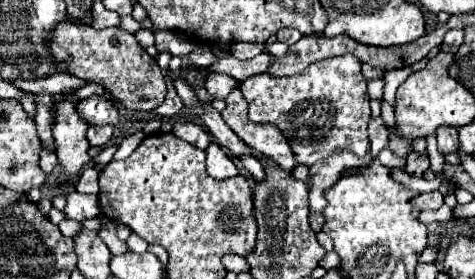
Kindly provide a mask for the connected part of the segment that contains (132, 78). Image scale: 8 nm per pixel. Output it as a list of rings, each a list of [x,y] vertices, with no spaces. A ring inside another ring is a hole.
[[[57,24],[51,36],[51,54],[59,60],[69,62],[69,74],[83,80],[103,84],[117,100],[121,100],[131,110],[153,110],[165,98],[165,78],[157,60],[151,58],[135,40],[133,34],[121,28],[95,30],[89,24]]]

